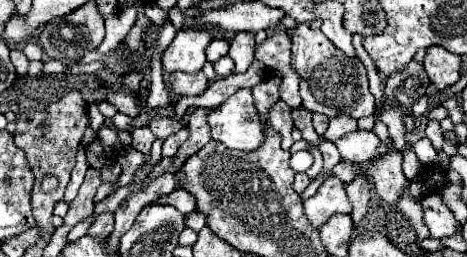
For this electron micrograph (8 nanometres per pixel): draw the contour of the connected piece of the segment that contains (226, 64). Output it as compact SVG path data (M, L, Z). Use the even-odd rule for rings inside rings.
M228 55L220 57L220 59L214 63L214 71L218 73L218 77L228 77L228 75L234 73L234 61L232 61Z

